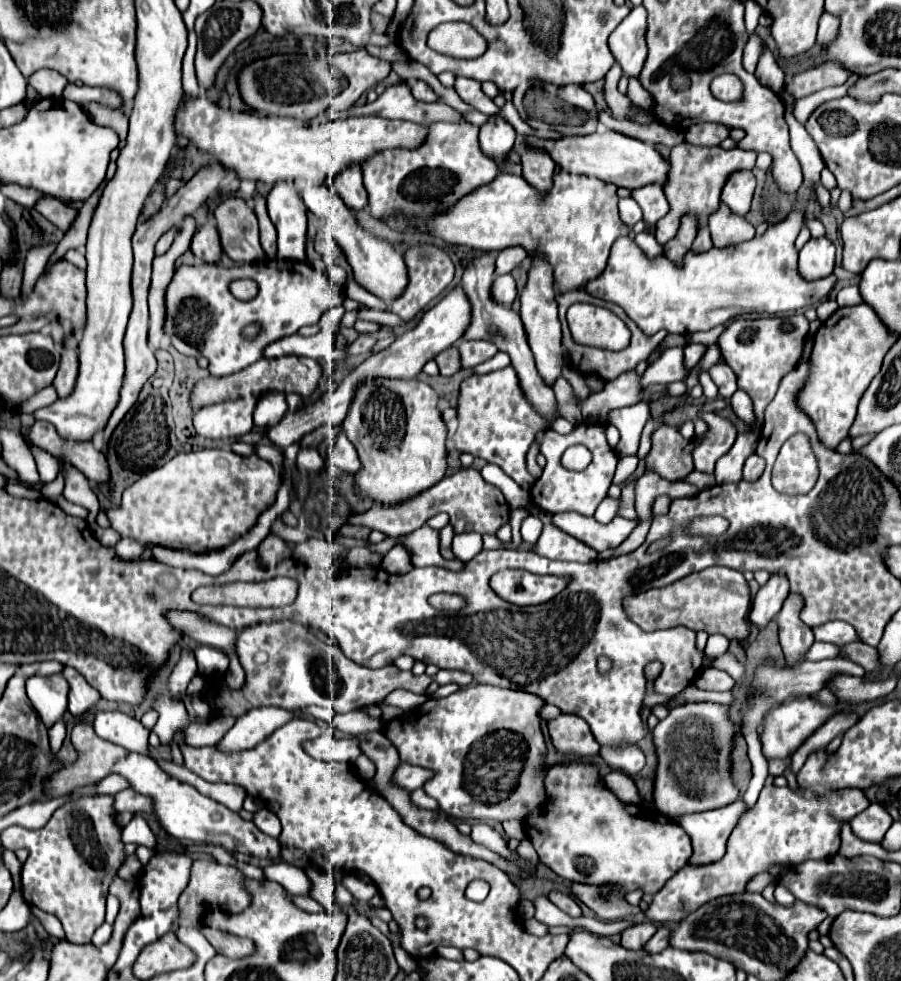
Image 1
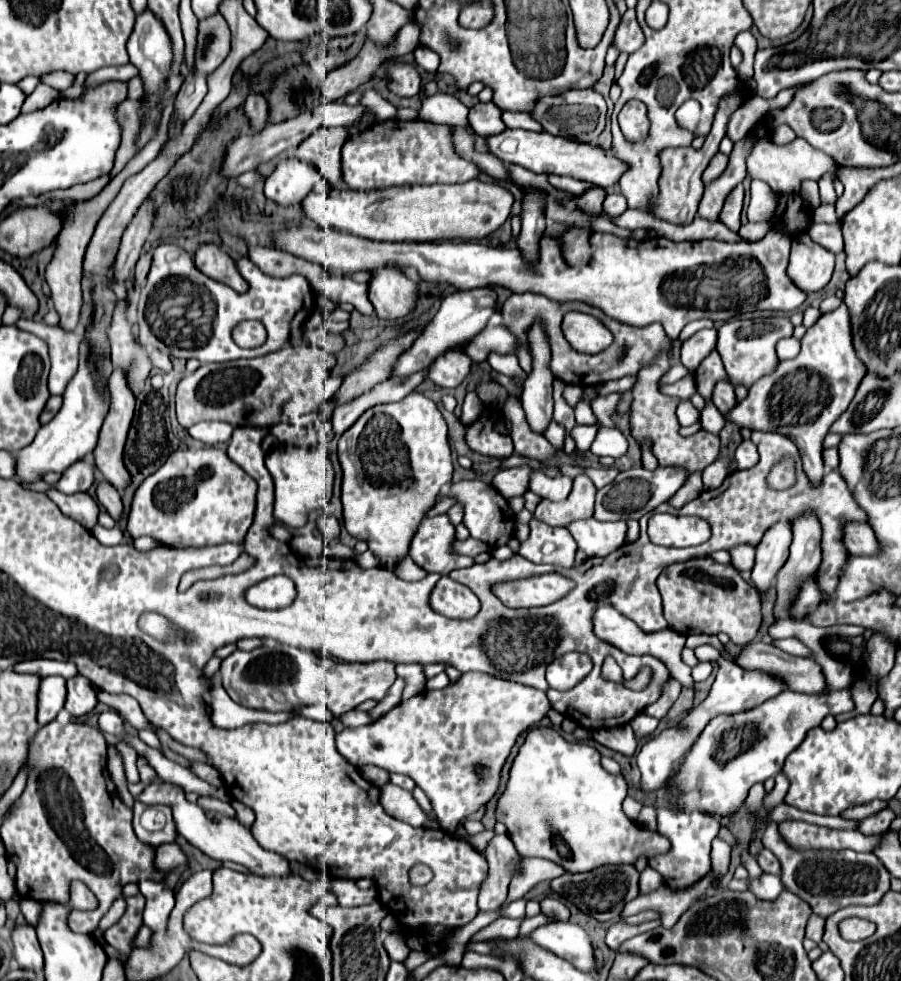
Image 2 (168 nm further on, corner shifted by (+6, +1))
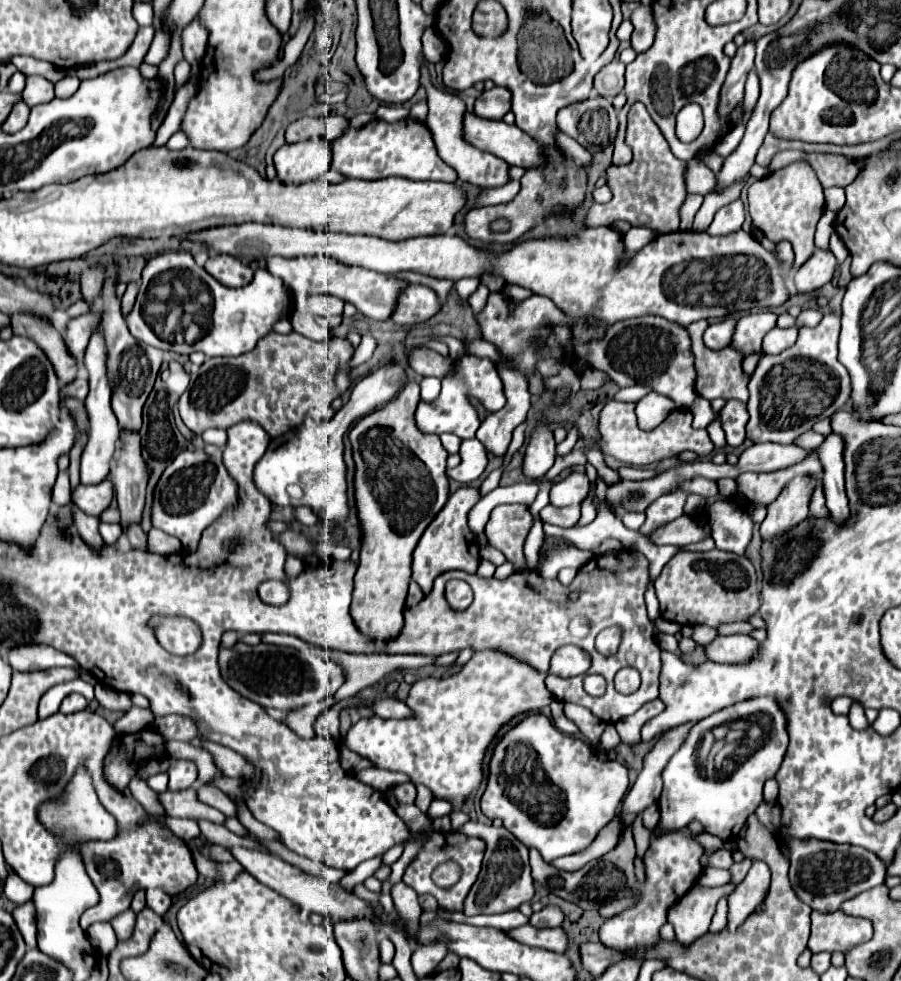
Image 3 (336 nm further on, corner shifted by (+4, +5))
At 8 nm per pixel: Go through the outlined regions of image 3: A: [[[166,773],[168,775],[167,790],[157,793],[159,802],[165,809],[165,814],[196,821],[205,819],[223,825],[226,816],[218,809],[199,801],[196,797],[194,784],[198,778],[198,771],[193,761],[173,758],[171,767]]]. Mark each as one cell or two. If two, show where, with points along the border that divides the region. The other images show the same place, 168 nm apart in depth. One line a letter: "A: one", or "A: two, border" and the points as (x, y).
A: two, border (194, 787), (191, 786), (180, 791), (167, 790)

